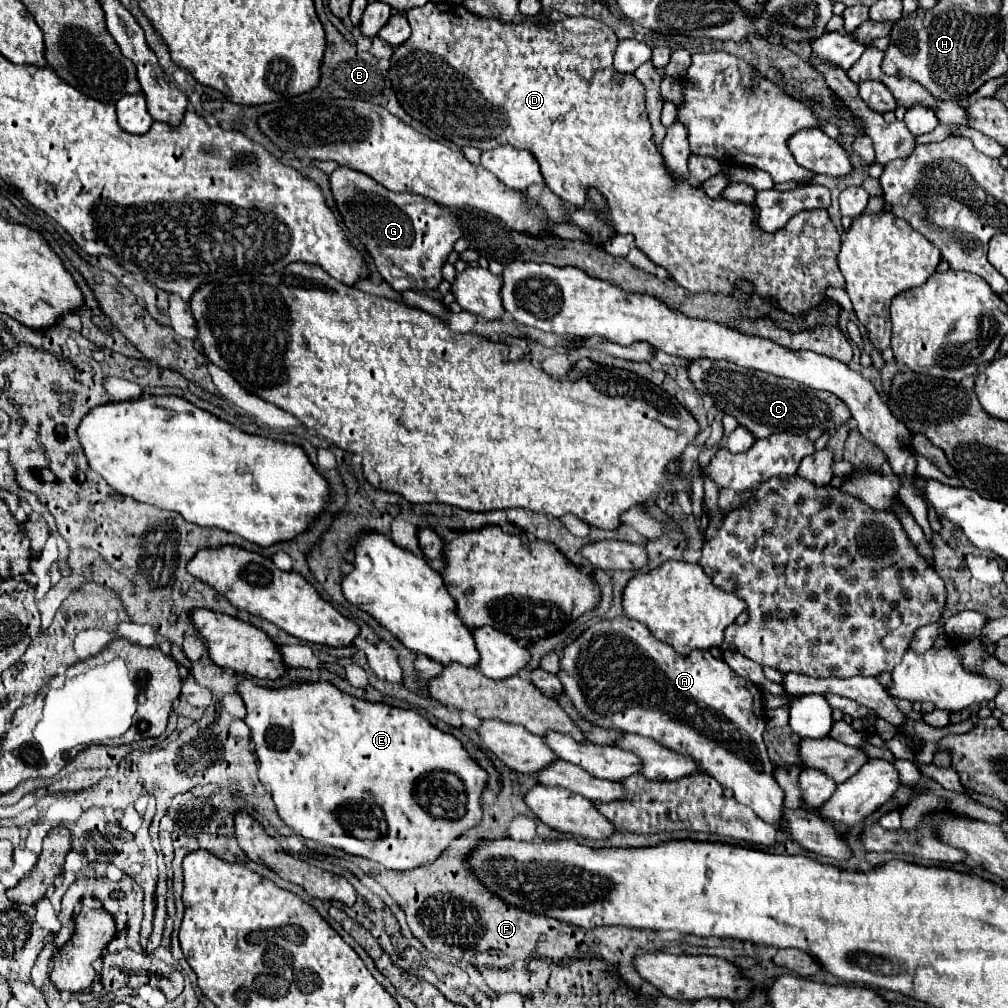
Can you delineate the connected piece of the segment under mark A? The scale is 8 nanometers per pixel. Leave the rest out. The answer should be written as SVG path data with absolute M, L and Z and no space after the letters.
M615 617L595 623L565 647L557 677L565 685L565 695L571 697L573 705L587 721L607 729L617 727L627 733L651 737L665 747L673 747L673 751L693 755L705 773L715 777L721 787L735 793L739 803L751 807L765 823L781 823L785 793L773 777L773 767L763 743L765 709L761 689L739 677L723 659L715 659L709 651L693 651L693 655L683 657L667 643L655 639L643 623L629 617Z

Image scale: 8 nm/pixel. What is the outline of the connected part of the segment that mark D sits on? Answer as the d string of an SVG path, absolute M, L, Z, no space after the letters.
M427 3L423 7L413 7L407 13L407 19L411 23L413 35L409 37L409 41L403 43L403 47L397 47L393 57L391 57L391 69L389 69L389 77L393 83L393 89L397 91L397 99L401 103L401 107L405 107L405 111L419 123L423 123L429 131L429 137L437 139L437 141L449 141L457 147L479 147L483 151L493 149L497 145L515 145L515 147L523 147L529 149L539 165L541 165L541 173L545 177L545 185L559 195L563 201L575 205L575 207L583 207L587 203L587 189L597 189L603 199L607 201L609 211L601 211L601 219L605 223L609 223L617 233L631 233L635 237L635 245L657 265L661 265L663 269L667 269L667 273L671 275L671 279L675 279L681 287L693 291L693 293L735 293L735 289L739 289L739 281L747 281L753 285L753 293L757 293L763 299L769 299L777 305L777 309L795 315L795 317L805 317L811 309L817 309L819 305L823 305L827 301L827 287L839 287L845 289L845 279L841 275L841 271L835 265L835 253L839 251L841 245L841 235L837 231L837 227L831 223L827 209L813 209L813 211L803 211L797 213L795 217L789 219L789 223L775 231L775 233L765 233L755 221L753 221L753 213L751 213L751 205L745 203L733 203L727 201L723 197L711 199L705 195L705 191L701 187L693 187L687 179L677 179L673 173L669 173L669 169L665 167L663 159L661 159L661 151L659 147L653 143L653 129L651 129L651 121L647 117L645 111L645 89L643 85L637 81L637 77L633 73L619 73L613 67L613 47L617 47L617 37L611 31L611 27L607 27L605 23L597 21L597 19L563 19L563 21L555 21L555 23L547 23L547 25L533 25L533 23L501 23L497 19L485 19L479 15L469 13L463 5L455 5L455 3Z

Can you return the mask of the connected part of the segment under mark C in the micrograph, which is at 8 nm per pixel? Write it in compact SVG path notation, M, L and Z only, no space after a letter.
M691 361L689 375L701 397L709 395L719 411L731 413L739 421L739 425L747 427L755 437L767 437L771 433L789 431L795 435L807 435L815 441L825 431L837 429L851 417L847 405L829 391L817 391L793 379L751 371L745 367L731 365L727 361Z

